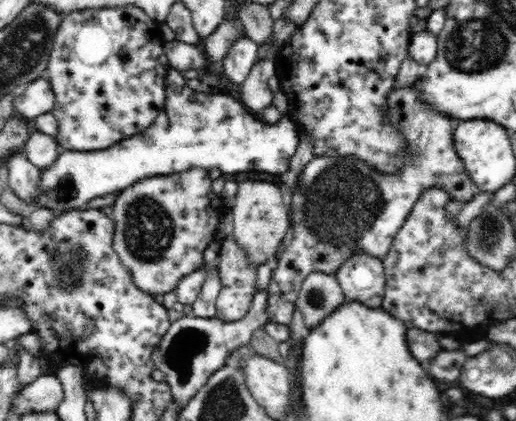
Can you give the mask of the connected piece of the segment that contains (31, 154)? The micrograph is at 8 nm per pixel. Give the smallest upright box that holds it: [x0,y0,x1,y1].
[22,130,60,171]

